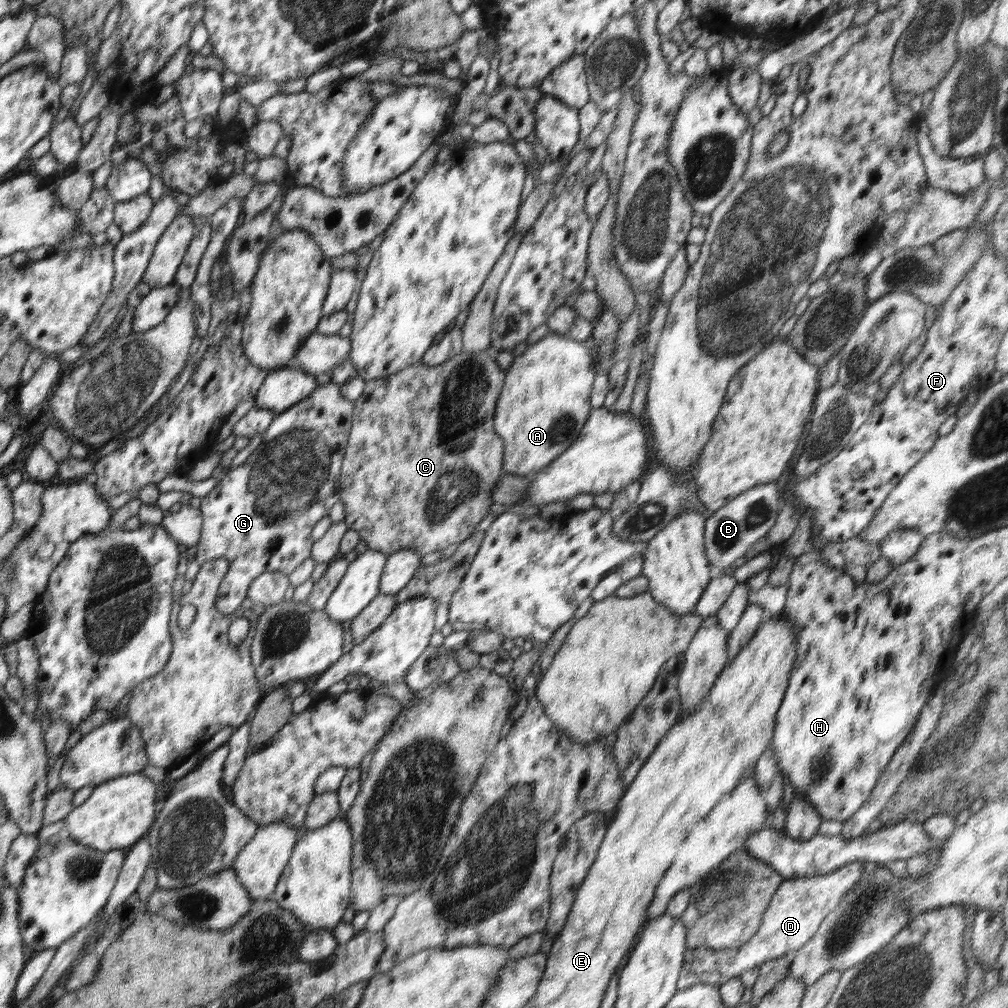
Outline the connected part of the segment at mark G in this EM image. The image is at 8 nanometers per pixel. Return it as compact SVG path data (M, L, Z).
M335 383L326 384L325 386L318 386L313 393L310 393L308 397L303 398L300 402L297 402L294 406L290 406L288 410L277 413L275 418L269 424L269 427L265 430L261 437L255 441L254 445L244 453L242 457L234 463L227 474L220 481L216 483L216 486L204 497L201 498L201 505L199 509L202 513L203 525L201 528L200 540L195 544L197 548L196 556L190 560L190 564L187 566L188 574L186 578L190 581L190 578L194 578L194 574L198 572L198 566L202 563L216 560L217 558L224 557L229 564L227 573L224 580L220 583L220 588L217 593L216 609L220 613L232 614L237 609L241 608L241 602L247 598L248 588L250 584L258 577L259 574L268 571L280 571L289 575L299 564L302 564L304 560L311 556L311 548L313 540L310 537L310 532L314 525L327 516L330 512L330 508L334 506L335 502L339 500L340 482L341 482L341 462L345 455L346 445L349 439L350 429L353 423L354 416L354 403L351 400L346 400L340 393L340 385Z

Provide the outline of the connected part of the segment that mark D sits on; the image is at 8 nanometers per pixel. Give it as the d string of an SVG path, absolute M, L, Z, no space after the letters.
M855 861L830 871L828 874L785 879L776 889L763 914L756 934L738 948L712 950L707 946L687 949L677 990L687 989L698 983L720 986L736 978L746 969L754 969L765 960L780 958L788 952L796 952L814 936L824 917L828 916L847 892L858 884L863 872L862 861Z

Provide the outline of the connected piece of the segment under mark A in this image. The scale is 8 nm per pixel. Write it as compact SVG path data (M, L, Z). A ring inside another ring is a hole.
M551 332L529 345L525 352L513 360L506 370L506 380L493 416L495 434L503 440L504 445L501 468L503 474L535 474L558 458L576 440L593 409L590 406L590 392L594 376L590 347L585 342L576 341L565 334Z

